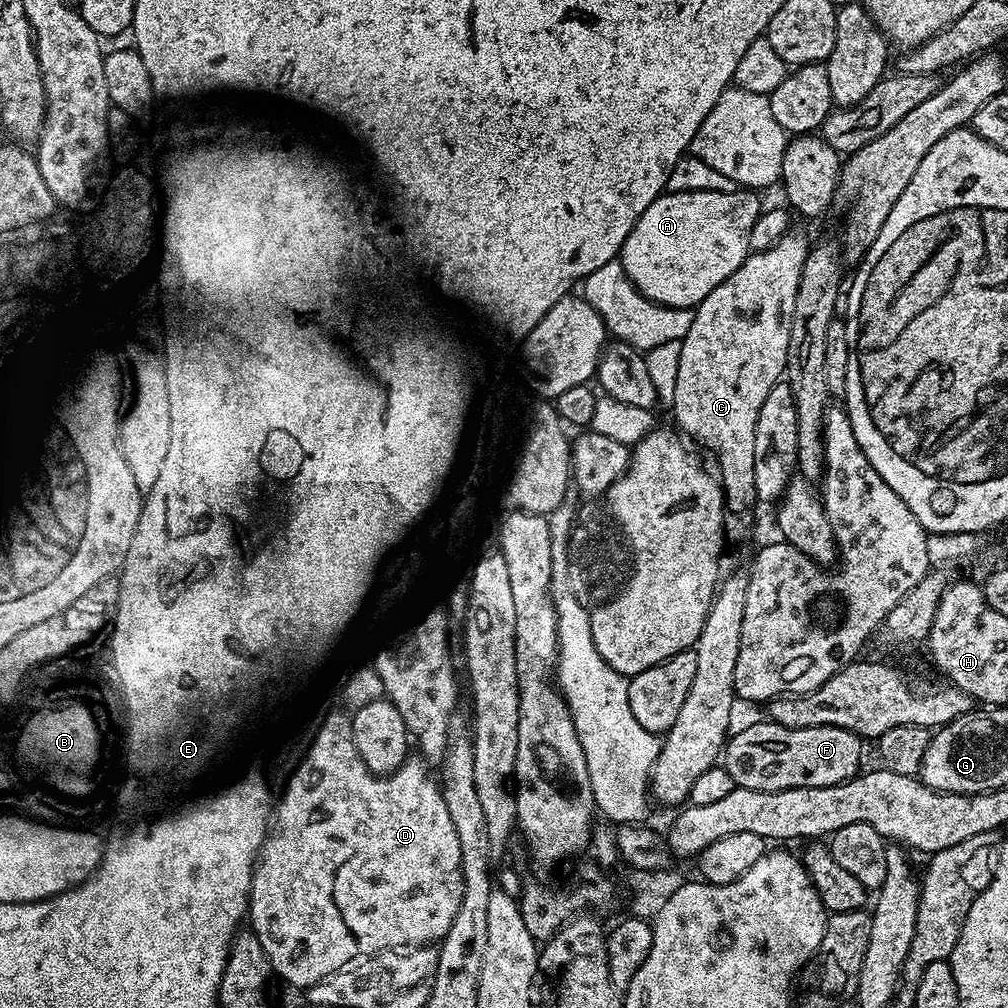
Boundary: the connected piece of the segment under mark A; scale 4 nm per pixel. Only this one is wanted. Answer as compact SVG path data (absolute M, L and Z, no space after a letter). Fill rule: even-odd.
M752 190L734 193L665 191L646 206L642 218L638 218L634 230L630 230L618 259L639 291L654 303L695 309L714 286L726 282L726 278L730 278L749 256L750 230L754 230L754 222L762 211L762 203L756 196L759 195Z

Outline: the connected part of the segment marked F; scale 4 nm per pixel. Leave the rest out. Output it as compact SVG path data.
M773 720L756 722L736 731L725 743L722 766L737 787L766 793L784 789L838 785L862 768L863 739L842 727L784 727Z

